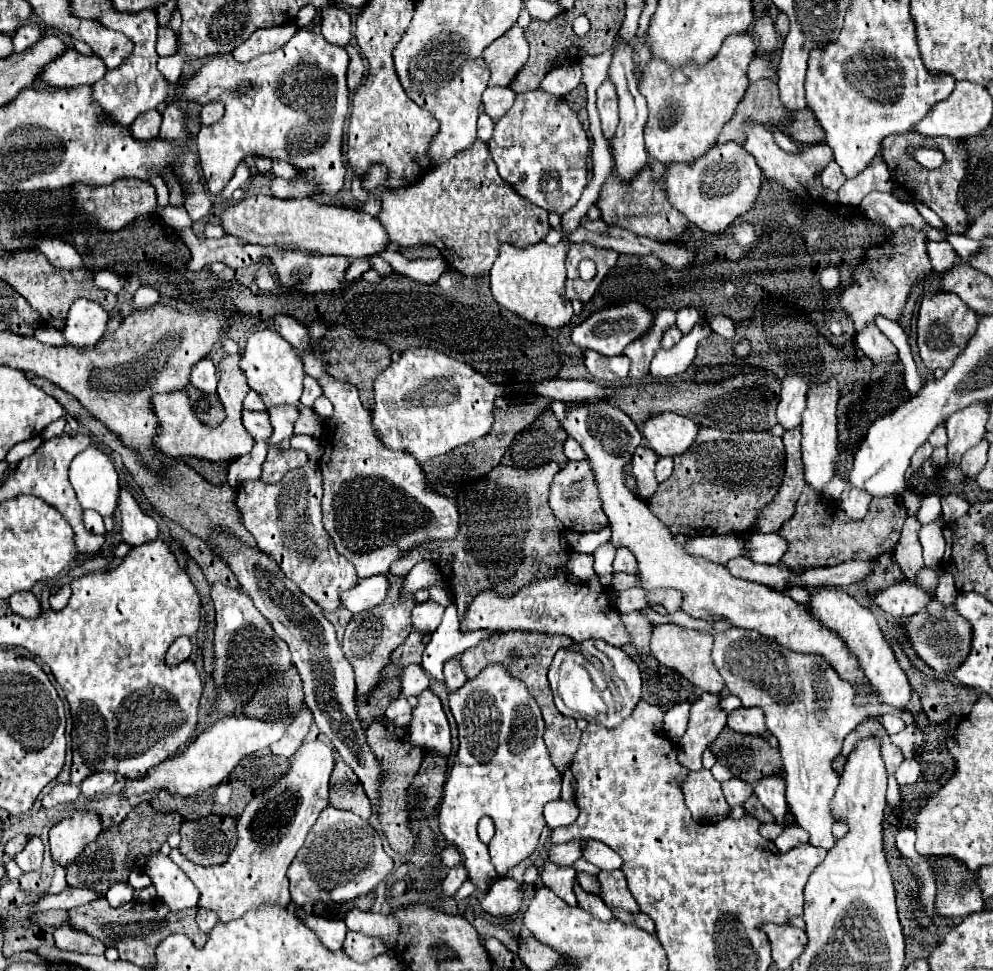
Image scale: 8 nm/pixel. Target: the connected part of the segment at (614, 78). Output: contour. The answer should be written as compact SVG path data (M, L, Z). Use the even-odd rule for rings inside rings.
M617 42L613 46L613 58L611 58L611 66L607 70L607 78L613 82L613 86L617 88L617 96L619 96L619 118L621 120L619 120L617 134L613 140L613 152L615 152L613 158L615 158L615 170L623 180L631 180L647 162L647 152L645 152L645 142L643 142L647 104L645 104L643 94L637 88L633 56L635 56L635 50L629 42Z

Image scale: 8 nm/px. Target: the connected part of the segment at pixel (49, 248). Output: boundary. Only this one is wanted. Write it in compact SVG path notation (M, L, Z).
M43 238L39 240L39 252L43 252L55 268L83 268L83 258L67 242Z

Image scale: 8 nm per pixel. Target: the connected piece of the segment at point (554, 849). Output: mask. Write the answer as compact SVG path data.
M573 840L567 844L551 844L547 856L557 866L573 866L573 862L581 858L581 840Z

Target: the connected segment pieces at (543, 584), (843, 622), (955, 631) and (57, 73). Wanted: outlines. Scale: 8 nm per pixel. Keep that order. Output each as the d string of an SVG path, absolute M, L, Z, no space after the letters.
M567 570L557 572L553 578L533 580L523 586L517 594L503 598L491 590L481 592L467 608L465 618L461 620L461 630L479 630L493 628L501 632L521 630L521 632L541 632L541 634L565 634L575 642L587 638L599 638L613 646L623 646L629 642L629 634L621 624L617 610L605 600L605 588L599 584L599 578L587 582L575 578Z
M823 588L819 592L811 592L811 602L809 608L813 610L813 614L817 614L831 630L839 632L839 636L843 638L843 642L859 656L859 662L865 670L865 676L869 678L869 682L879 690L881 694L881 702L893 706L893 708L907 708L907 702L911 698L911 686L907 682L905 672L901 670L901 666L897 664L895 652L889 646L889 642L885 640L877 618L873 616L873 612L865 606L861 606L853 596L849 596L847 592L839 590L839 588Z
M931 602L927 606L927 610L923 610L917 616L909 616L909 618L899 618L909 634L909 640L913 644L913 648L917 650L917 654L937 672L953 672L969 654L969 646L971 646L971 628L969 624L955 612L955 606L941 606L939 602Z
M69 48L61 56L53 58L35 78L35 82L43 82L47 86L65 88L65 86L81 86L93 84L105 76L107 68L99 56L83 56L77 50Z

